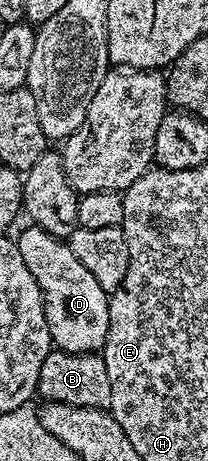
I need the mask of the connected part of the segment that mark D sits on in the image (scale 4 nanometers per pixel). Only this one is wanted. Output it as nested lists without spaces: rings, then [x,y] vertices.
[[[28,226],[16,240],[34,282],[38,282],[44,299],[44,313],[52,343],[61,352],[86,352],[96,354],[103,349],[110,330],[109,293],[98,286],[98,281],[72,252],[71,243],[46,234],[41,228]]]

